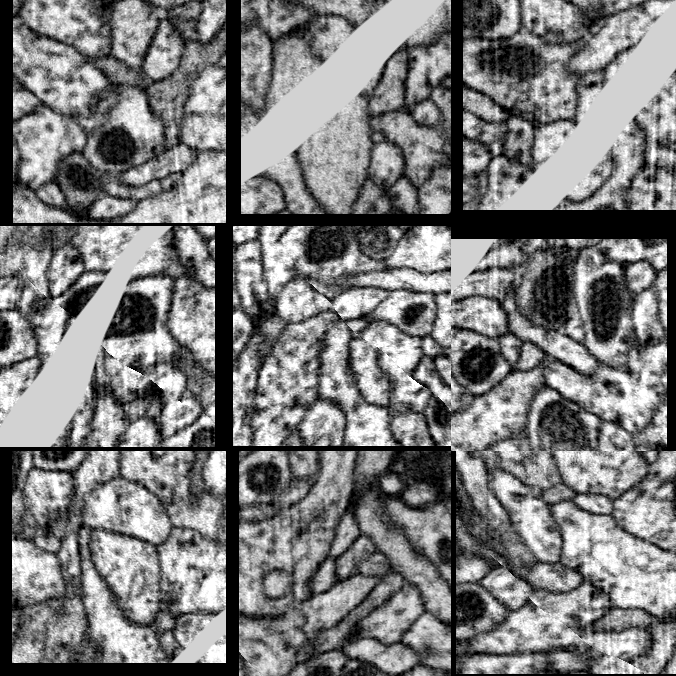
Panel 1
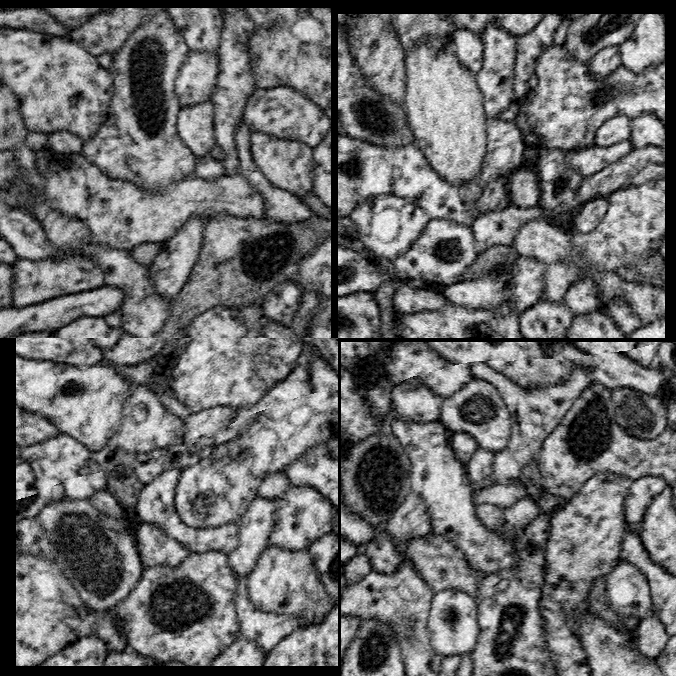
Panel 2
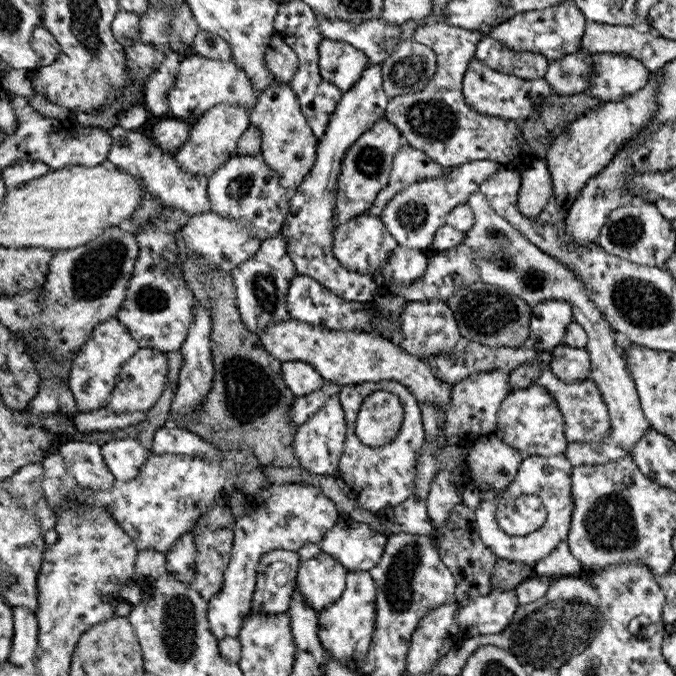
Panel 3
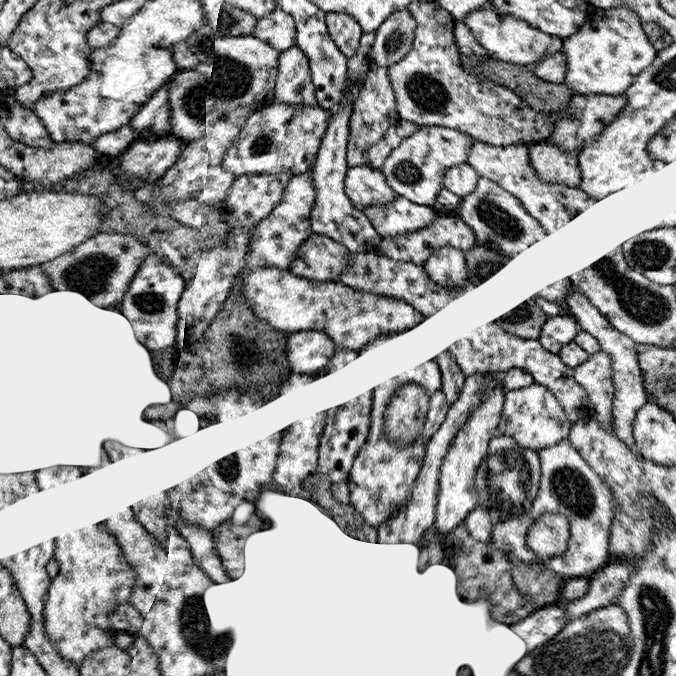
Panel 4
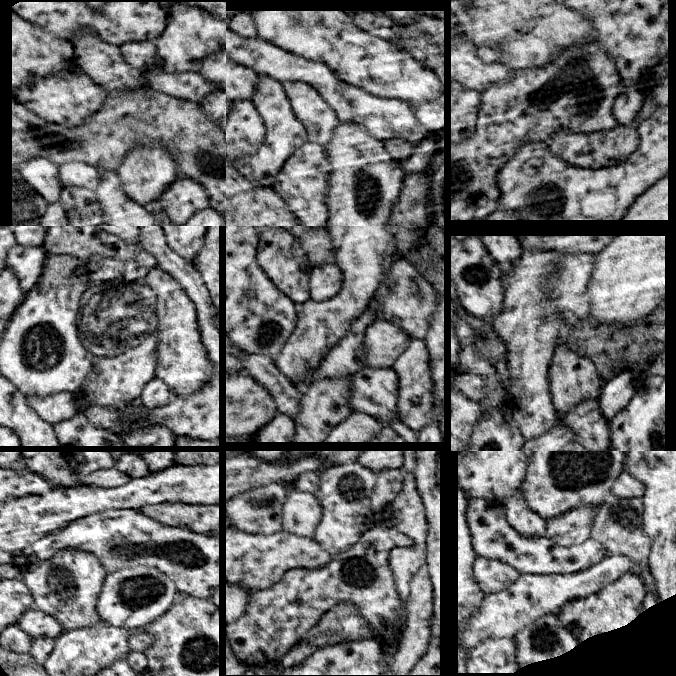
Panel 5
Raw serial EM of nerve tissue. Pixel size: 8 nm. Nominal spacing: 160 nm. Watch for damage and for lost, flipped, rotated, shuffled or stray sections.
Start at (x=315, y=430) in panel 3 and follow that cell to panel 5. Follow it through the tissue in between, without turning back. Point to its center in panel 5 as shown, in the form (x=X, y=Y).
(x=284, y=263)

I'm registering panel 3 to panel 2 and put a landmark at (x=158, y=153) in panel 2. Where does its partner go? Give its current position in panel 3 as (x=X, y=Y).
(x=142, y=494)

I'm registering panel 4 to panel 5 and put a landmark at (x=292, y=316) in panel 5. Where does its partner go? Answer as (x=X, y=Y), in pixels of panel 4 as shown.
(x=373, y=332)

